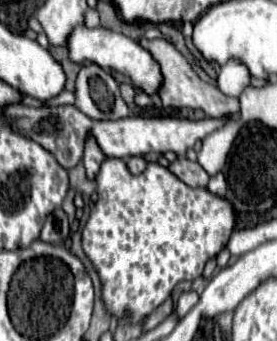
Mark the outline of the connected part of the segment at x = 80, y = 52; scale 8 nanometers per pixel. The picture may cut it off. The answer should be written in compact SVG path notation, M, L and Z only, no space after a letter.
M85 25L75 27L75 31L71 31L71 35L67 37L67 53L69 53L69 61L83 65L83 63L95 63L103 69L113 69L117 73L123 73L127 77L131 77L131 81L141 87L145 93L155 95L159 85L161 85L161 73L159 73L159 65L153 61L151 53L147 53L145 49L141 49L137 45L135 39L125 37L121 33L115 33L111 29L105 27L95 27L89 29Z

